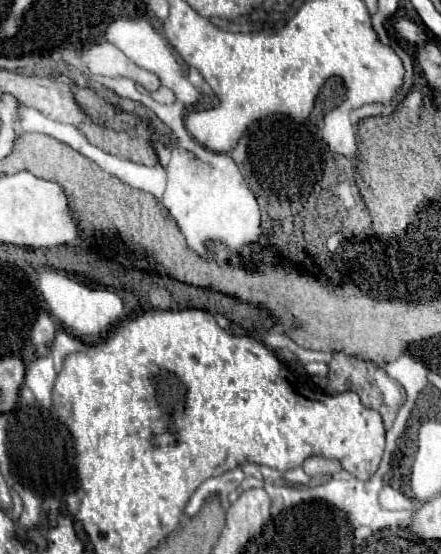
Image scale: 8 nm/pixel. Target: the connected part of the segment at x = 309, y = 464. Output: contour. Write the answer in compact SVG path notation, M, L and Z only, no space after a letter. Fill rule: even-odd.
M309 457L303 463L303 471L309 477L323 477L323 475L333 475L339 473L343 467L335 459L325 459L325 457Z

